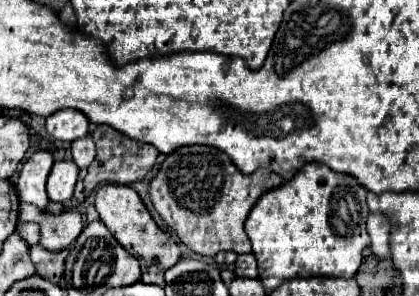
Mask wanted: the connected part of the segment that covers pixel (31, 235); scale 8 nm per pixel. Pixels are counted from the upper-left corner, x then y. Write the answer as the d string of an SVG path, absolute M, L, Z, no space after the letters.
M18 223L16 231L24 241L28 241L28 245L36 245L40 239L40 229L36 223Z

